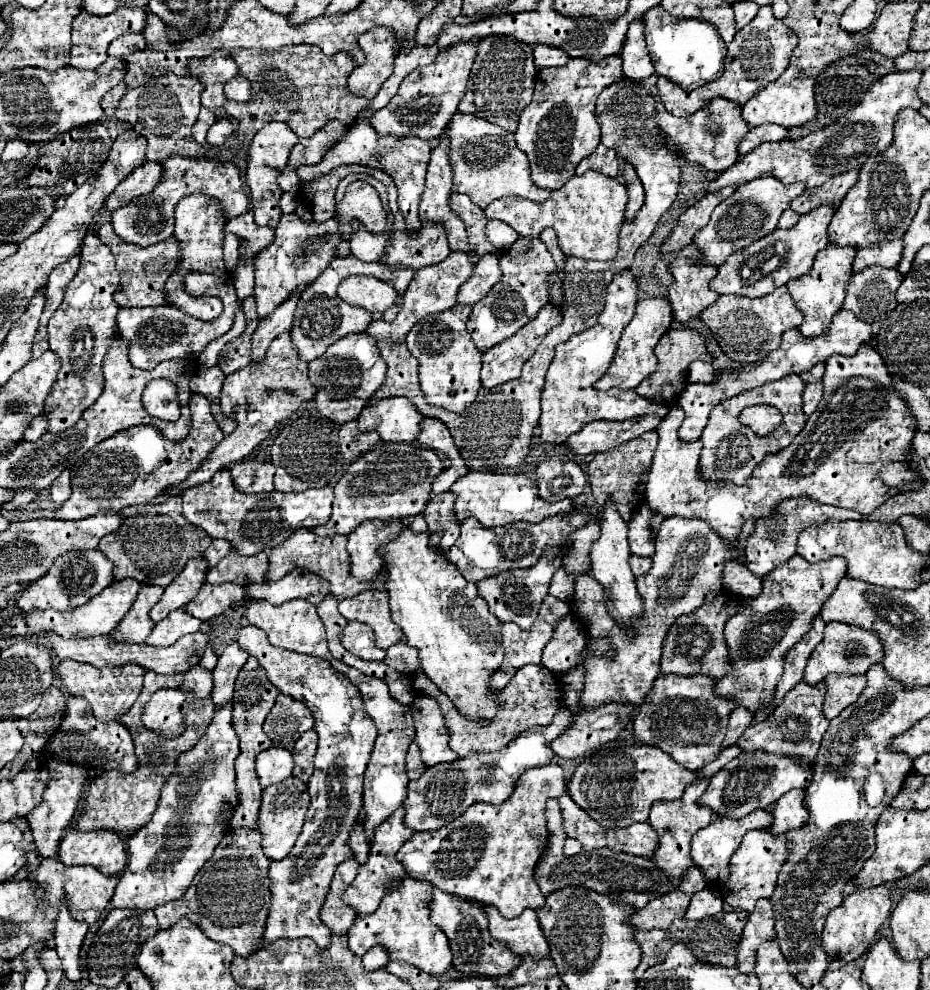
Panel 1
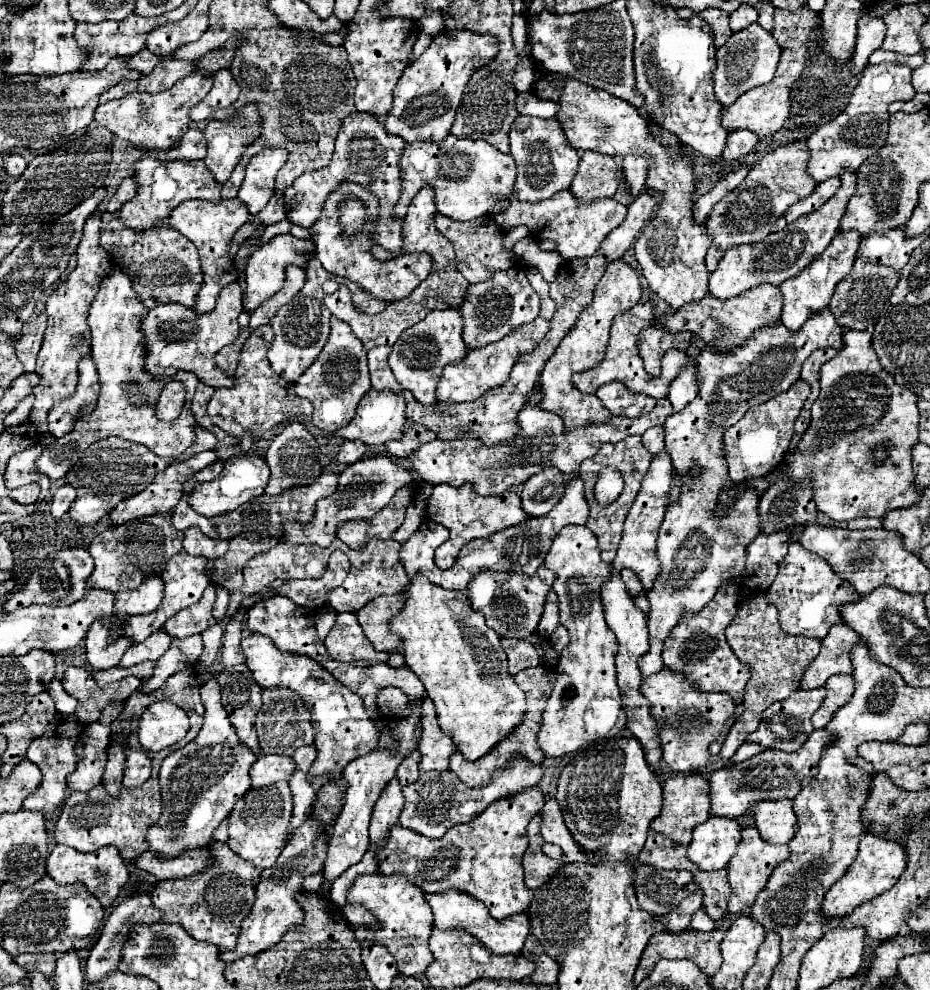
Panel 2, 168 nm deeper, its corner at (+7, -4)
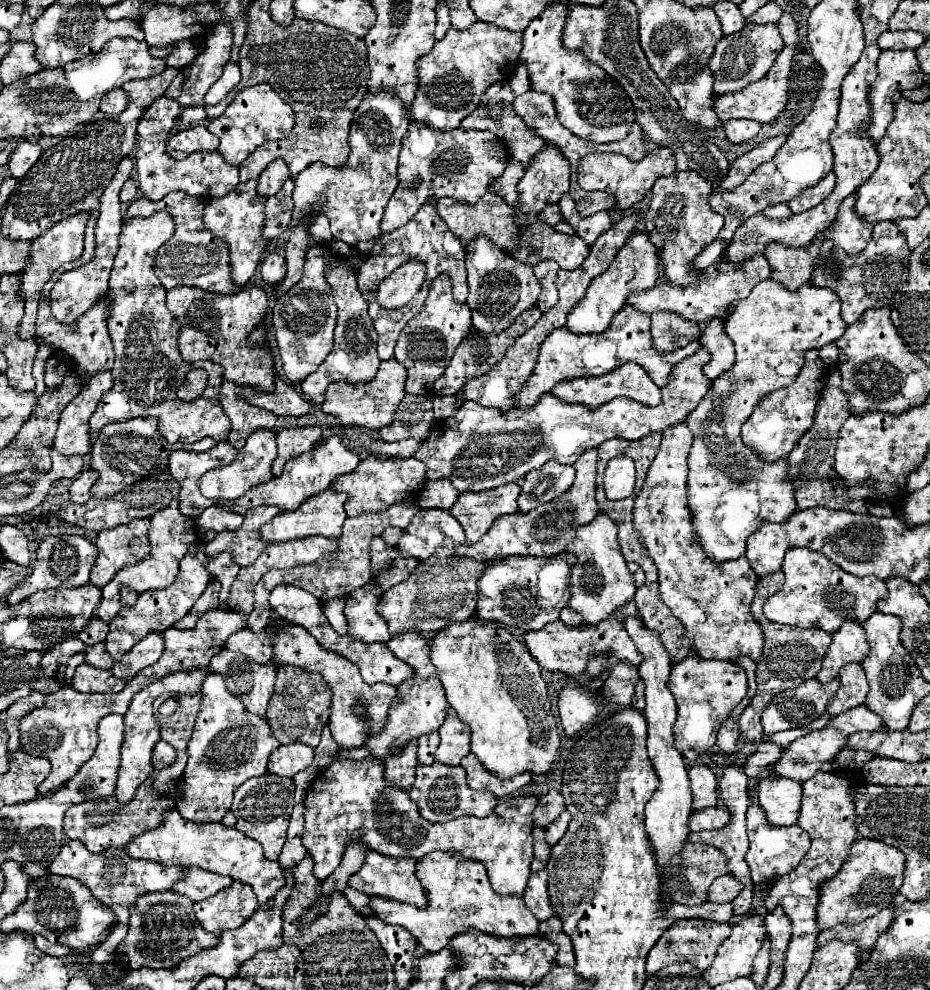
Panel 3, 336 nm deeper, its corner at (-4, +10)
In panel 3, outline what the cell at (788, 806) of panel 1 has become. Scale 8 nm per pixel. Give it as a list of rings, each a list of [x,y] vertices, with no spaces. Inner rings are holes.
[[[759,780],[759,806],[765,810],[769,824],[791,826],[797,820],[801,804],[801,784],[797,780]]]

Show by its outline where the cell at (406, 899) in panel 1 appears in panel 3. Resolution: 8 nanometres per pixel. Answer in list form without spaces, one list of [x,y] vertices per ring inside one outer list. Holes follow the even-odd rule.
[[[367,850],[363,866],[357,874],[353,874],[349,878],[349,886],[357,888],[365,894],[379,894],[381,898],[387,898],[387,900],[391,898],[391,900],[397,900],[400,903],[425,906],[427,898],[425,898],[425,892],[421,888],[419,878],[415,876],[415,864],[417,864],[415,858],[389,858],[389,856],[375,852],[375,850]]]

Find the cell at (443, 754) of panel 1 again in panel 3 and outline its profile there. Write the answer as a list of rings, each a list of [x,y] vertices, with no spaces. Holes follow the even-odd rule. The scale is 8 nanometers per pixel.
[[[451,708],[447,712],[443,726],[439,728],[439,734],[441,734],[441,744],[435,752],[435,760],[447,766],[457,766],[461,758],[469,754],[469,738],[471,738],[469,726],[463,724],[455,714],[455,710]]]

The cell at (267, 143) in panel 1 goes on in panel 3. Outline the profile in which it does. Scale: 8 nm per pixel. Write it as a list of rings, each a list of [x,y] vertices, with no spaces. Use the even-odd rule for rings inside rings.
[[[275,160],[271,162],[259,176],[259,186],[257,186],[257,192],[265,198],[277,194],[277,190],[283,186],[283,182],[289,178],[289,168],[285,166],[285,162],[281,160]]]

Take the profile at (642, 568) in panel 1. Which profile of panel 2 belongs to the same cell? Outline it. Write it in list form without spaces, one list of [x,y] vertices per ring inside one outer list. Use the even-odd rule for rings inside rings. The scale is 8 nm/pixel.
[[[624,568],[620,574],[622,574],[624,582],[626,582],[626,588],[628,588],[628,592],[632,592],[632,596],[638,596],[638,594],[642,594],[642,592],[644,592],[644,588],[642,588],[642,582],[640,582],[640,576],[638,576],[634,570],[630,570],[630,568]]]

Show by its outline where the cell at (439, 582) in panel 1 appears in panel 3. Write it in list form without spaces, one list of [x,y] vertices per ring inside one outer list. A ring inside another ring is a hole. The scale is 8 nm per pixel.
[[[475,616],[465,620],[465,622],[459,622],[459,624],[453,624],[453,626],[447,626],[445,630],[437,632],[437,636],[431,640],[431,662],[433,666],[437,668],[437,674],[439,674],[439,680],[443,682],[443,688],[445,688],[445,694],[447,694],[447,702],[455,708],[457,716],[469,724],[471,728],[471,752],[477,756],[477,760],[485,766],[487,772],[491,772],[493,776],[497,778],[513,778],[517,774],[523,774],[523,772],[531,772],[533,776],[539,776],[539,774],[547,774],[551,770],[551,764],[559,752],[559,744],[561,744],[561,734],[559,734],[559,728],[557,728],[557,720],[555,720],[555,714],[553,714],[553,706],[551,706],[551,700],[547,696],[547,682],[541,674],[541,668],[537,664],[537,660],[529,654],[527,646],[523,642],[519,642],[513,634],[507,632],[505,626],[501,626],[499,622],[481,622],[477,620]]]

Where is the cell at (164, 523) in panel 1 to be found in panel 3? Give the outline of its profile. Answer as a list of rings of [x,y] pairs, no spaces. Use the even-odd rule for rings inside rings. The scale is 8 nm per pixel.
[[[149,518],[129,522],[129,526],[117,526],[117,530],[101,530],[97,534],[99,556],[91,570],[89,584],[103,588],[115,578],[123,566],[131,566],[149,554],[147,542]]]

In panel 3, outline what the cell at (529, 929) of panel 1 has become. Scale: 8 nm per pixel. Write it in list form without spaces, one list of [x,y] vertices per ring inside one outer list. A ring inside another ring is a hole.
[[[431,852],[417,860],[415,874],[427,894],[425,908],[389,902],[385,898],[373,898],[373,910],[377,910],[377,918],[381,918],[385,924],[407,928],[427,952],[441,950],[441,946],[445,946],[453,936],[465,934],[467,930],[479,930],[497,938],[537,934],[539,920],[533,918],[523,898],[515,894],[501,896],[493,892],[487,870],[481,862],[463,858],[461,854]]]

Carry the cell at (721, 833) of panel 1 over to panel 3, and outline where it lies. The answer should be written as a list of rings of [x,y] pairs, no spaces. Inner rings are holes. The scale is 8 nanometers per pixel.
[[[705,808],[699,812],[691,812],[689,816],[689,830],[691,832],[703,832],[703,830],[717,830],[727,826],[729,812],[723,808]]]

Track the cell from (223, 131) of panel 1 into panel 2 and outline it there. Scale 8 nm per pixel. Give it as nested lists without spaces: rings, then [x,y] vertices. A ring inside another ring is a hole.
[[[248,104],[231,122],[210,120],[204,128],[208,154],[204,164],[218,182],[226,182],[242,156],[242,150],[260,136],[260,116],[255,104]]]

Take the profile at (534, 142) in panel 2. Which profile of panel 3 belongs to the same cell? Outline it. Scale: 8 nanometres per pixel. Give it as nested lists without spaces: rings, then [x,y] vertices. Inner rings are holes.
[[[555,146],[543,150],[531,162],[529,170],[525,170],[525,176],[521,178],[517,190],[519,190],[519,208],[515,210],[515,214],[517,214],[515,218],[519,224],[519,244],[509,252],[509,256],[513,256],[515,260],[519,260],[523,264],[531,264],[531,266],[535,266],[541,260],[555,260],[559,264],[559,268],[563,268],[563,270],[579,268],[583,264],[583,260],[589,256],[591,248],[581,238],[571,238],[567,234],[561,234],[553,226],[539,220],[541,210],[547,204],[557,204],[561,200],[561,194],[565,194],[569,190],[569,162],[561,154],[561,150]]]

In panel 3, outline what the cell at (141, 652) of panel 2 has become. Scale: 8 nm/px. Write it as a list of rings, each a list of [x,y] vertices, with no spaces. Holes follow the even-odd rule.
[[[149,634],[137,646],[133,646],[133,650],[129,650],[129,654],[125,654],[125,658],[121,658],[111,672],[115,674],[115,678],[129,682],[143,668],[155,664],[161,658],[161,654],[163,654],[163,636]]]

